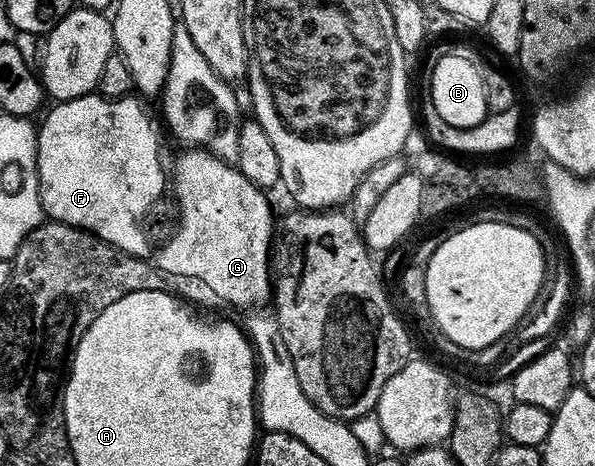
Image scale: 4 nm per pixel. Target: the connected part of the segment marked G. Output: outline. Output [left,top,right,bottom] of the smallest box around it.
[155,148,275,308]

